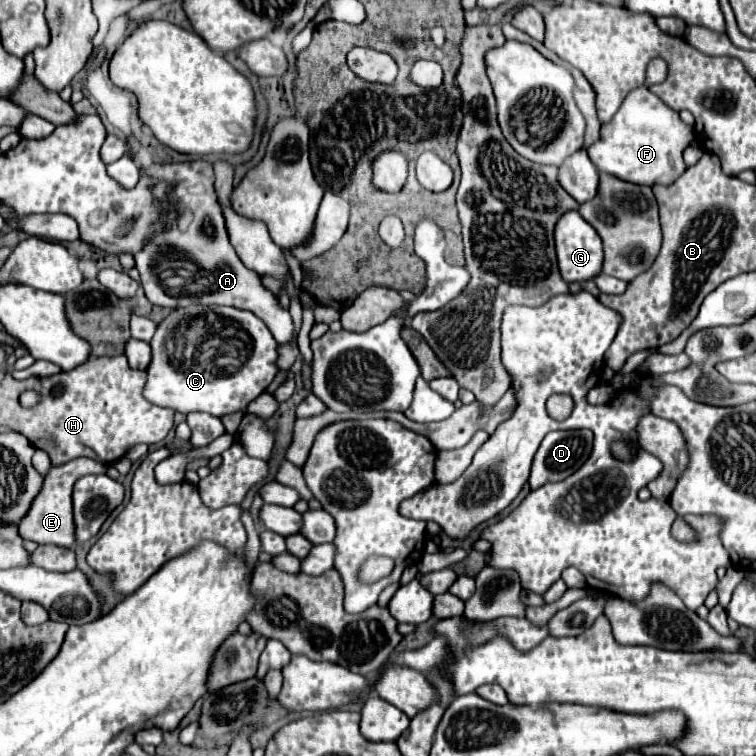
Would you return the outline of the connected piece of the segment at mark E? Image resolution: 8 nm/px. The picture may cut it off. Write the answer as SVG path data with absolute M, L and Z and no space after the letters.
M86 457L76 458L72 463L66 463L60 467L52 467L44 479L44 487L40 489L40 495L36 495L36 499L32 501L28 515L20 519L20 525L18 525L20 537L34 541L38 545L50 543L58 547L72 547L76 541L74 539L74 519L72 519L72 487L76 479L80 479L80 475L106 473L107 467L104 463Z

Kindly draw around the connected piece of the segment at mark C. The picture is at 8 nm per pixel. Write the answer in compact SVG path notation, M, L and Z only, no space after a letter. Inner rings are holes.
M180 307L174 309L156 329L156 335L150 341L152 347L152 361L146 369L148 379L144 385L144 397L158 405L168 407L178 413L192 413L202 411L214 417L222 417L228 413L244 411L250 401L254 401L278 373L276 359L278 359L278 343L272 337L270 329L262 319L258 319L250 311L242 311L236 307ZM210 325L220 325L222 329L214 333Z

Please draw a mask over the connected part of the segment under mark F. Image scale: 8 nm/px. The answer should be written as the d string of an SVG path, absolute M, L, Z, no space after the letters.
M638 87L628 93L628 97L624 99L624 103L618 109L618 113L614 115L614 119L610 123L602 125L600 139L592 147L588 147L588 155L598 171L614 175L622 181L630 181L636 185L648 185L648 187L672 185L686 169L682 153L690 145L692 139L694 139L694 127L682 123L678 113L674 109L670 109L668 105L660 103L660 99L656 99L656 95L648 91L648 87Z

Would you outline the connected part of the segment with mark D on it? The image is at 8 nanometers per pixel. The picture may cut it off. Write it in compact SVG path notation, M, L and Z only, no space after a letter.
M586 429L552 431L540 443L532 471L530 487L536 489L548 481L562 481L584 465L592 451L592 435Z

